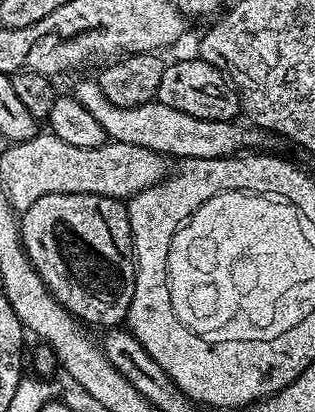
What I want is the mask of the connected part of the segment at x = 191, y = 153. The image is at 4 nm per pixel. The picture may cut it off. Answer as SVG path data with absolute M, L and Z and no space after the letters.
M96 80L78 83L74 97L83 108L86 108L86 112L90 112L98 120L111 141L134 144L138 148L150 148L172 160L230 158L249 148L263 147L260 145L270 138L268 131L253 128L248 124L239 126L239 121L236 120L230 122L202 120L198 116L178 112L178 108L166 108L166 104L155 100L134 108L118 108L118 104L110 104L110 100L102 96L102 88Z

